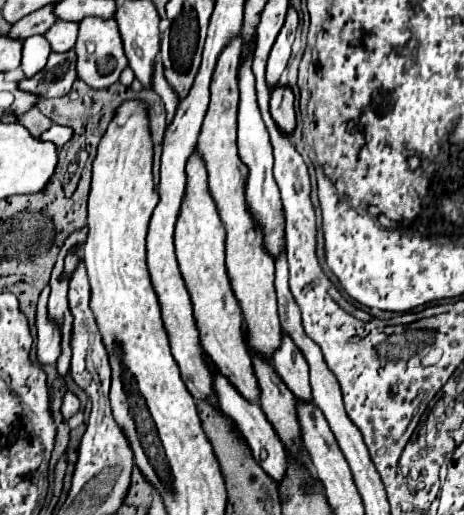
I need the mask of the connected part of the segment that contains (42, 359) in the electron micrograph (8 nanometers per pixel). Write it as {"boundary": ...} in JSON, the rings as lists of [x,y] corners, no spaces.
{"boundary":[[[45,288],[39,296],[37,302],[37,362],[41,366],[47,364],[55,364],[57,354],[61,354],[59,342],[61,342],[61,334],[57,332],[57,324],[51,324],[47,320],[47,296],[49,296],[49,288]]]}

